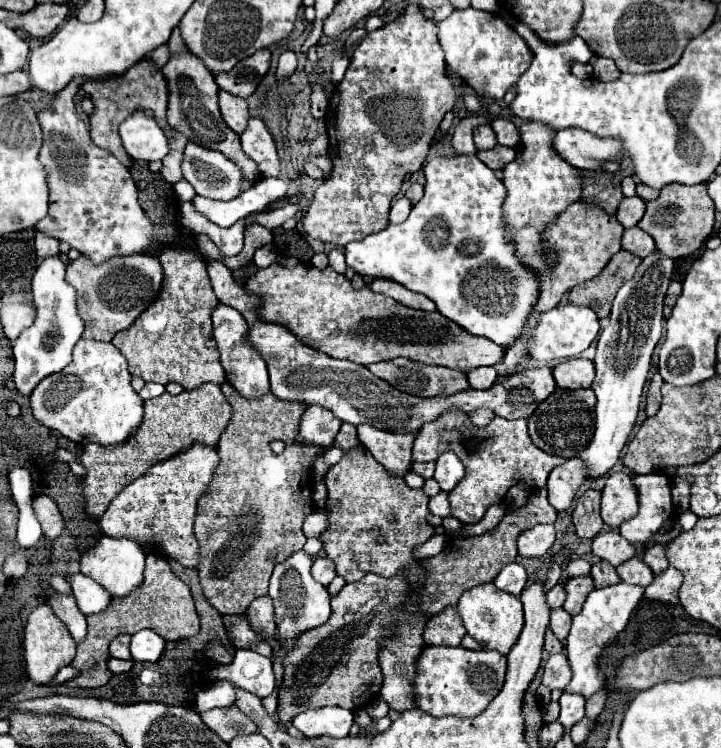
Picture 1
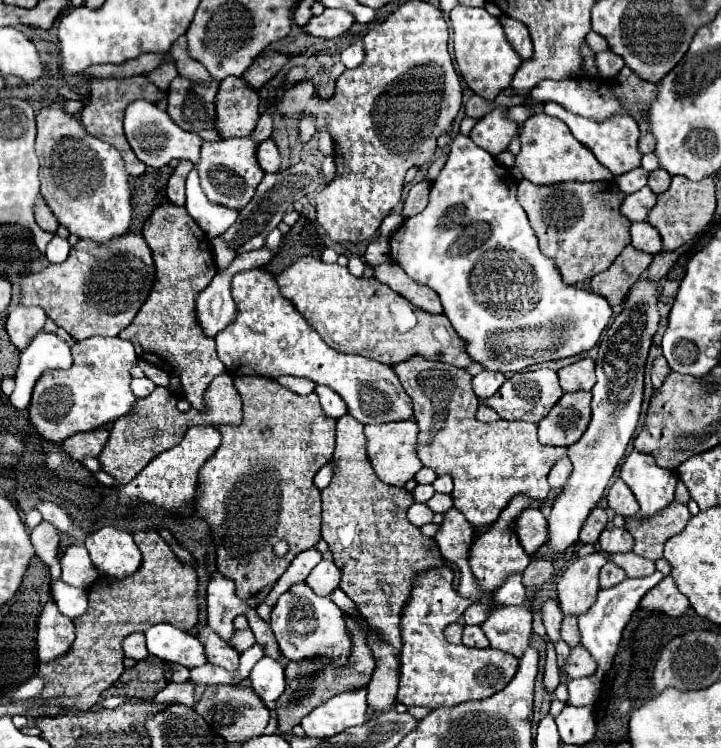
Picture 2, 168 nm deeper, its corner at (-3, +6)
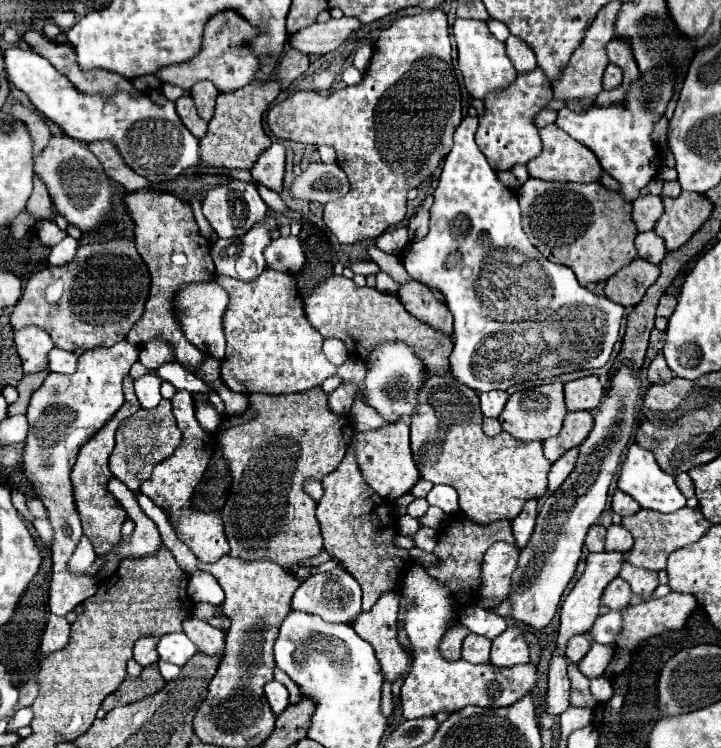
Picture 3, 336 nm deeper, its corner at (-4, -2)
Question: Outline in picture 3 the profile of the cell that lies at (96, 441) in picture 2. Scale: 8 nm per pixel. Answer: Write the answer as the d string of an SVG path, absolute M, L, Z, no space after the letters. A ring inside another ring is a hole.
M126 376L124 382L124 404L120 406L118 414L114 414L104 426L102 430L98 430L82 448L80 448L80 454L78 454L78 460L72 468L72 484L74 484L74 496L76 496L76 508L78 508L78 514L82 518L82 528L84 528L84 536L88 536L92 540L92 546L94 546L94 552L98 556L104 556L108 554L116 542L120 542L120 528L122 528L122 522L126 520L126 510L118 504L118 500L108 492L108 482L112 478L112 472L108 468L108 458L114 450L114 432L116 428L120 426L120 422L128 416L132 416L136 410L140 410L140 402L134 394L134 386L132 386L132 378Z

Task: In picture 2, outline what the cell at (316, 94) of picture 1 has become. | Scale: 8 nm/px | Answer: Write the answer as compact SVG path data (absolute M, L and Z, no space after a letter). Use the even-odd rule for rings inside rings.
M313 114L303 116L301 122L299 122L299 134L301 134L301 140L307 142L315 132L317 132L317 128L315 128L315 116L313 116Z

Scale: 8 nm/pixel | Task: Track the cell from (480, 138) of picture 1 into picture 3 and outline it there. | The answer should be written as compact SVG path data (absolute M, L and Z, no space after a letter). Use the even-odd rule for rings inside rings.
M540 68L518 74L516 80L506 86L506 90L490 92L484 98L484 114L480 116L480 126L476 130L476 144L496 172L510 170L516 164L526 166L542 152L542 140L538 126L534 124L534 116L544 110L552 98L552 84Z

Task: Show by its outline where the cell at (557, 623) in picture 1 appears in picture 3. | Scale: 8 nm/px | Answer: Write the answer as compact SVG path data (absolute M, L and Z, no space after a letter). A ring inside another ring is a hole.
M578 634L578 636L574 636L574 638L568 642L566 658L568 658L570 662L578 664L578 662L586 656L588 650L590 650L590 640L588 640L588 636L586 636L586 634Z

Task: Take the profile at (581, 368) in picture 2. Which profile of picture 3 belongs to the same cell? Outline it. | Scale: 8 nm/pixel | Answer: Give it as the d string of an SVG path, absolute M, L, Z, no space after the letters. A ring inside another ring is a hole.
M588 376L588 378L580 378L580 380L572 380L564 384L564 394L566 394L566 406L568 412L576 412L576 410L596 410L602 396L604 396L604 388L598 380L598 376Z

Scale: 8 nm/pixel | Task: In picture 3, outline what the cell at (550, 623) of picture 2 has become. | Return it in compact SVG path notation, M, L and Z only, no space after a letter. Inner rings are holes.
M554 656L548 668L548 696L546 710L548 714L560 716L570 706L570 678L566 674L568 660L566 656Z

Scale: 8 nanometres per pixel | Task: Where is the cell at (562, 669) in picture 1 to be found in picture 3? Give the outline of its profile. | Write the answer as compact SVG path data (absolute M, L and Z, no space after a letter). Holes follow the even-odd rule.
M598 642L592 644L590 652L582 658L582 662L578 664L580 672L588 678L594 678L594 676L600 676L604 674L606 666L610 664L610 660L614 658L614 648L612 646L602 646Z

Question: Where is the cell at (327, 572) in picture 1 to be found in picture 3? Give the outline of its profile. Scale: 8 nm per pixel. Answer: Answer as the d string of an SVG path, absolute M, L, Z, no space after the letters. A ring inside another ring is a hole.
M334 568L330 572L320 572L306 578L292 596L290 610L308 612L320 616L324 622L332 624L352 624L362 612L362 588L344 568Z

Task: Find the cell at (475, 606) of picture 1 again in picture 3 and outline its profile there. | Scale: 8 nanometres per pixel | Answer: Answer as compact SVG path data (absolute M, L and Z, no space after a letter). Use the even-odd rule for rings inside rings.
M510 626L492 640L492 652L490 652L490 664L500 668L510 668L516 664L530 662L528 656L528 644L522 636L522 626Z

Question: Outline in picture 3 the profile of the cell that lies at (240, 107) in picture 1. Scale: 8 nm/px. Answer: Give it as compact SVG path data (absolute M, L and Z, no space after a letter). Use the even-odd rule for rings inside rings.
M264 82L264 84L246 84L244 88L232 94L220 94L216 100L214 118L208 124L208 132L200 138L200 166L198 168L226 168L226 170L250 170L258 156L270 148L272 140L266 136L262 128L264 110L276 100L280 94L280 82Z

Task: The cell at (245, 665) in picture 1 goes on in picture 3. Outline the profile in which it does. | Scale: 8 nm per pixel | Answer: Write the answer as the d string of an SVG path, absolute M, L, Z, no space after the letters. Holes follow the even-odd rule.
M272 680L272 682L266 684L264 692L266 692L266 698L268 698L270 706L272 706L272 712L276 716L282 714L286 710L286 706L288 706L288 690L286 690L286 686L276 682L276 680Z

